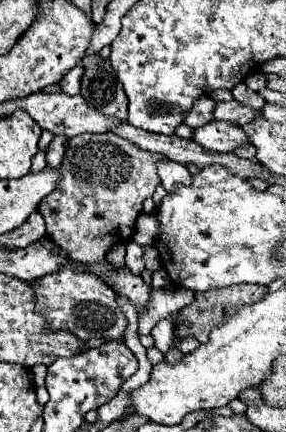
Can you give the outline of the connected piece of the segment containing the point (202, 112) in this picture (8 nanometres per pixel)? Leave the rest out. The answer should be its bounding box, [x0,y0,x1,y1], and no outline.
[183,95,215,129]

